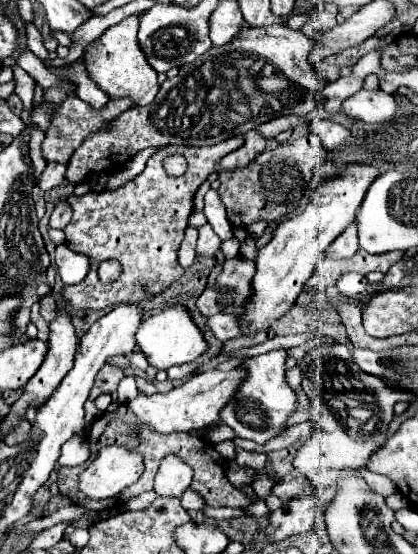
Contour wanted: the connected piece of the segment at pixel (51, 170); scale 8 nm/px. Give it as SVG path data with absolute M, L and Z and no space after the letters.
M55 162L47 163L45 171L43 171L41 177L39 177L39 189L41 189L41 191L51 191L53 187L61 185L65 179L66 170L67 165Z

